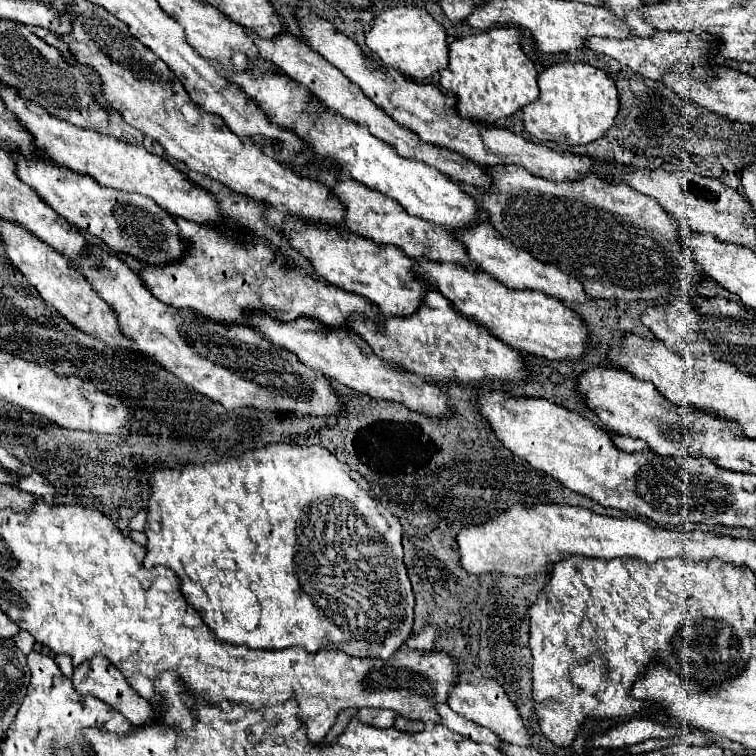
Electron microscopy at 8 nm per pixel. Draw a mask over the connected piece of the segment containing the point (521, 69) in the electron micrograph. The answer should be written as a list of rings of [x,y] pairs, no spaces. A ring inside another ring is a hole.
[[[491,28],[491,30],[485,30],[485,32],[479,32],[479,34],[471,34],[471,36],[465,36],[465,38],[459,38],[455,40],[451,46],[449,46],[449,68],[447,70],[441,70],[439,72],[439,86],[443,92],[455,92],[459,102],[457,102],[457,112],[461,112],[465,118],[473,118],[473,120],[483,120],[487,124],[495,124],[497,118],[507,118],[507,116],[513,116],[517,110],[521,110],[525,104],[531,104],[539,98],[539,86],[537,86],[537,68],[533,64],[533,60],[523,52],[521,48],[521,38],[523,34],[517,30],[517,28]]]

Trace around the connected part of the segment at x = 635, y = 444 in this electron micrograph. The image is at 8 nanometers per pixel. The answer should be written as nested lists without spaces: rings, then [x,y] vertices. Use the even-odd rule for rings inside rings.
[[[613,434],[613,442],[619,450],[623,452],[639,452],[639,450],[647,450],[647,444],[643,440],[635,440],[623,434]]]

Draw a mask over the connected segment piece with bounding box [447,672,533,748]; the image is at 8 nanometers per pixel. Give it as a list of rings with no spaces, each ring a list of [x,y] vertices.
[[[461,672],[461,680],[451,690],[447,704],[459,716],[493,730],[501,740],[505,740],[509,744],[517,744],[517,746],[525,746],[525,748],[533,746],[533,736],[531,736],[529,728],[525,726],[525,720],[521,718],[519,710],[511,704],[509,694],[505,692],[505,688],[497,680],[481,678],[481,676],[475,676],[471,672]]]

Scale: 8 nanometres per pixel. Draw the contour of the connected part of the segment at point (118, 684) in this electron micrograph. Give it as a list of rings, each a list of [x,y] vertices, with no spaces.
[[[95,656],[95,658],[83,662],[81,666],[77,666],[75,672],[73,672],[71,682],[73,682],[73,686],[75,686],[75,690],[77,690],[79,694],[95,694],[99,700],[103,700],[105,704],[109,704],[109,706],[113,706],[115,710],[119,710],[119,712],[121,712],[129,722],[133,722],[135,726],[145,728],[145,726],[149,726],[149,724],[155,720],[155,714],[157,714],[155,708],[153,708],[147,700],[143,700],[143,698],[127,684],[125,676],[123,676],[109,660],[103,660],[103,656]]]

